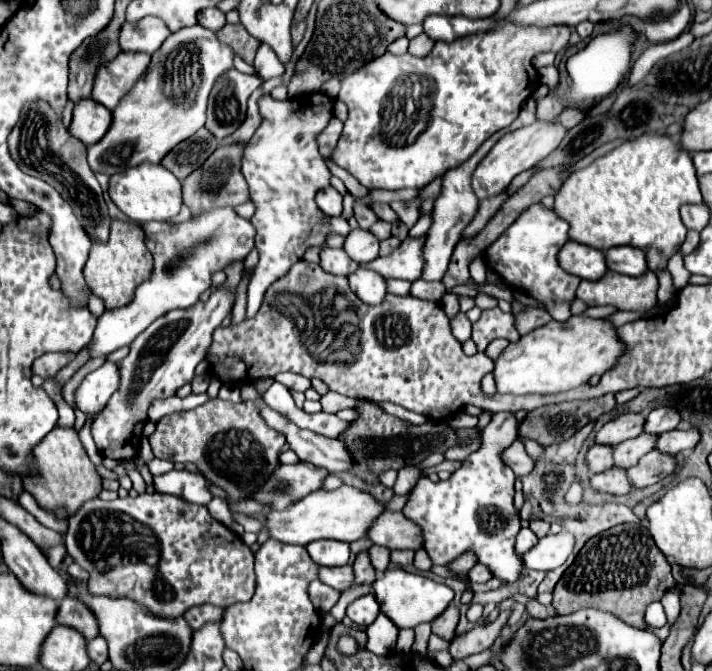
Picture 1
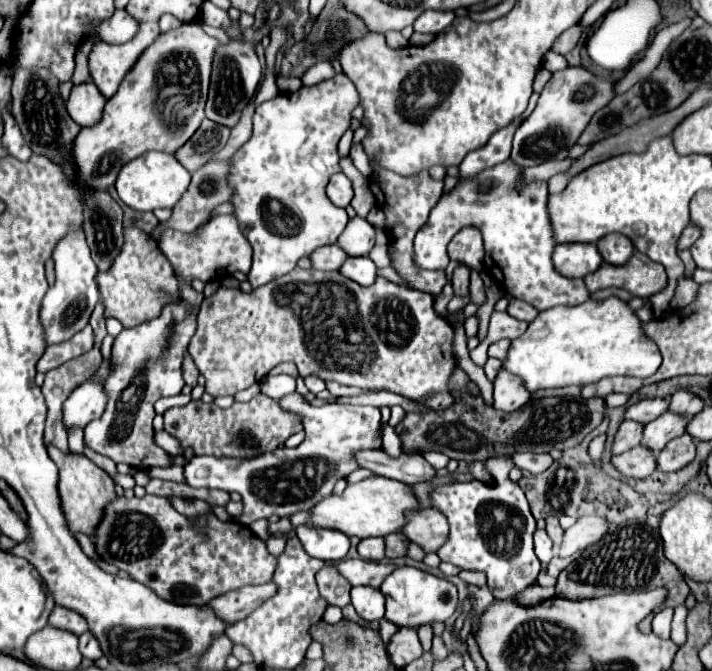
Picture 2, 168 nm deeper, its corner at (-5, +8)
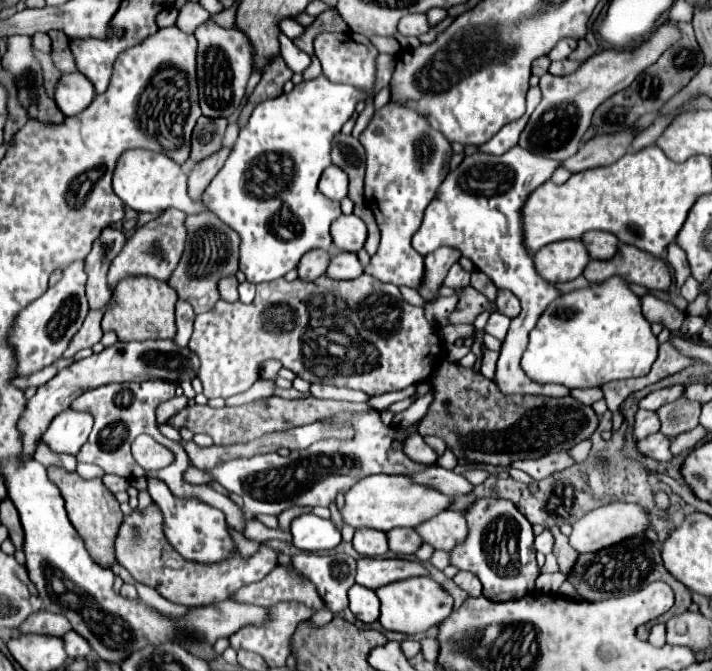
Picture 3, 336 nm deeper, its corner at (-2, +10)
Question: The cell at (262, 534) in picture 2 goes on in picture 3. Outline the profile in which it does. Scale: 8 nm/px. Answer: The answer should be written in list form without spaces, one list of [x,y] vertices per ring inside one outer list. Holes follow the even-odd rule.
[[[301,552],[293,556],[293,566],[317,586],[331,612],[343,612],[347,608],[347,590],[355,584],[357,572],[353,556]]]

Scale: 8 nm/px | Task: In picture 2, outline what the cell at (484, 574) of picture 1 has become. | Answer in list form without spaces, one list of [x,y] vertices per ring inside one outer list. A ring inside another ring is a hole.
[[[462,570],[458,576],[460,576],[464,582],[474,584],[474,586],[484,586],[484,584],[486,584],[486,576],[484,576],[484,572],[476,572],[476,570]]]

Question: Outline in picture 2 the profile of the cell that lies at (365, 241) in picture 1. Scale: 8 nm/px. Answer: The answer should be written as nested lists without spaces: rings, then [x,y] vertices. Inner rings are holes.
[[[352,218],[342,232],[338,244],[348,256],[366,256],[374,246],[374,226],[364,218]]]

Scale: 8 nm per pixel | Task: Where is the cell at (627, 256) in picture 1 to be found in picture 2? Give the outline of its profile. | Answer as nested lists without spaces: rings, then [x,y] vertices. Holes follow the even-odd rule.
[[[612,234],[612,236],[604,236],[604,240],[596,242],[602,258],[606,262],[612,264],[624,264],[630,260],[630,256],[634,254],[634,244],[624,236],[624,234]]]

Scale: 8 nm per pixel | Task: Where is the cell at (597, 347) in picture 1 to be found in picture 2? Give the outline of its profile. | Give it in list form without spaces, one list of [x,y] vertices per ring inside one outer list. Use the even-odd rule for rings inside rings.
[[[606,298],[602,302],[588,300],[580,306],[568,308],[552,308],[540,312],[540,316],[528,324],[528,330],[512,340],[508,356],[504,360],[504,368],[514,376],[522,378],[524,386],[534,392],[540,388],[564,388],[564,386],[586,386],[598,382],[606,376],[652,376],[662,364],[662,356],[658,346],[642,332],[640,320],[634,316],[630,306],[618,298]]]

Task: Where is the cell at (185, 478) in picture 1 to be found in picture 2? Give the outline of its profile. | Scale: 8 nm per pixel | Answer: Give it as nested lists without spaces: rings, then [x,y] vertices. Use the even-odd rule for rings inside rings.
[[[292,392],[292,394],[286,394],[278,400],[280,408],[286,410],[286,412],[292,412],[292,414],[298,414],[302,418],[302,424],[304,424],[304,432],[306,432],[306,438],[304,442],[298,446],[298,448],[292,448],[288,452],[268,452],[264,456],[258,456],[258,460],[228,460],[228,458],[216,458],[216,456],[194,456],[186,466],[184,466],[184,478],[186,478],[186,484],[192,486],[192,488],[210,488],[210,490],[224,490],[224,492],[238,492],[242,496],[242,502],[244,502],[244,516],[238,518],[242,524],[250,524],[252,520],[258,520],[258,518],[270,518],[270,516],[290,516],[294,512],[300,512],[300,510],[308,510],[312,508],[312,504],[320,502],[324,496],[328,496],[332,490],[334,490],[334,484],[342,478],[342,476],[348,476],[350,472],[354,472],[358,468],[358,464],[352,460],[352,452],[356,450],[362,450],[362,448],[380,448],[382,446],[382,440],[378,436],[378,428],[380,428],[380,410],[374,408],[374,406],[354,406],[354,404],[326,404],[326,406],[312,406],[302,394],[298,392]]]

